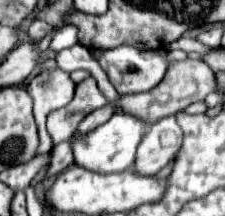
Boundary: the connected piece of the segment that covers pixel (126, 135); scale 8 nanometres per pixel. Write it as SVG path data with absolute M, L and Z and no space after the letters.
M116 112L106 124L94 128L90 134L74 134L70 138L72 152L74 152L74 164L86 170L94 170L98 174L110 174L110 172L122 172L128 170L134 164L136 148L144 136L144 132L150 128L150 124L126 114Z

